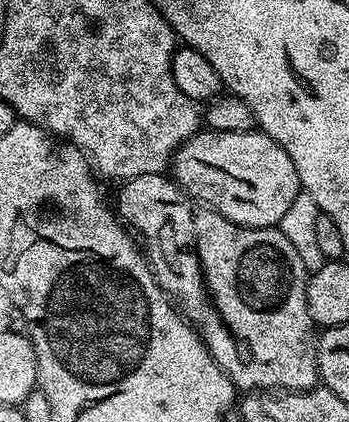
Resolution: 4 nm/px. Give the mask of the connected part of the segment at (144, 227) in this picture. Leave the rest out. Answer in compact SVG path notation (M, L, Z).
M166 173L131 177L123 180L121 185L122 190L118 193L116 212L122 224L133 230L140 238L141 244L144 246L146 260L150 263L150 270L153 271L159 287L173 298L182 316L198 330L198 335L208 347L212 359L228 374L235 390L302 393L306 389L315 388L320 381L318 376L318 342L316 340L316 326L308 311L308 299L306 298L308 271L304 267L300 255L296 255L296 247L292 247L292 243L288 243L288 239L284 239L281 228L257 229L256 227L244 227L232 223L224 215L220 215L215 209L211 209L209 205L188 199L185 191L178 186L173 176Z

